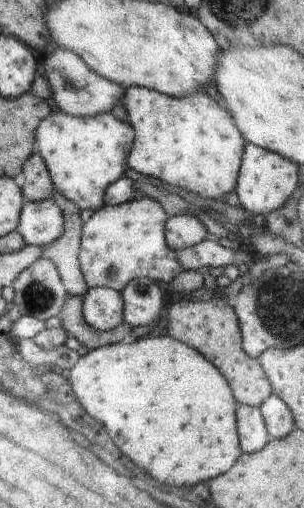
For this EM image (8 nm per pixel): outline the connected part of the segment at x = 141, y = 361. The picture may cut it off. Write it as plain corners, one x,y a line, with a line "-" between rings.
149,334
147,337
138,339
133,343
113,343
104,347
90,350
87,354
81,355
77,362
70,368
67,373
68,382
71,383
73,394
71,398
80,402
84,412
89,416
95,417
98,421
103,422
107,427
107,432
111,436
111,440
115,442
115,446
131,460
135,462
139,468
147,470
157,482
169,484
169,486
193,486
197,482
205,482
211,480
223,472
227,472
233,464
237,462
241,456
242,450
238,439
236,425
236,410
238,402
234,399
231,387
227,379
215,368
215,365
207,360
200,352
191,348
188,344
167,336
153,336

